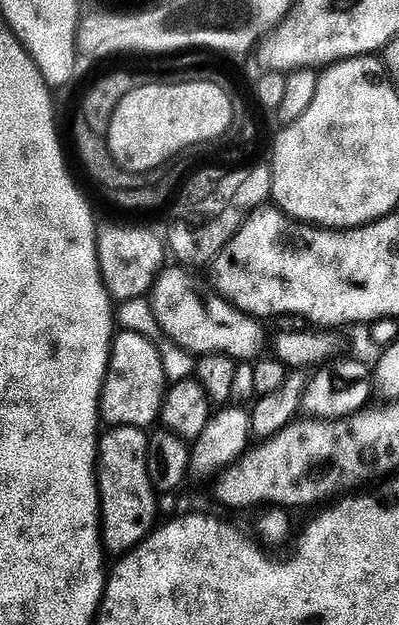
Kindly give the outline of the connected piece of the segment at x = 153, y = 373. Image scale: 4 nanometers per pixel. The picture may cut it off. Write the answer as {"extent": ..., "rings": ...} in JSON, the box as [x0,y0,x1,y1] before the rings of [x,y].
{"extent":[100,332,166,430],"rings":[[[117,332],[112,342],[112,351],[108,354],[108,374],[104,377],[104,390],[100,393],[100,415],[103,424],[108,427],[125,425],[147,430],[148,425],[154,424],[155,421],[157,424],[161,416],[165,392],[166,378],[157,344],[137,333]]]}

